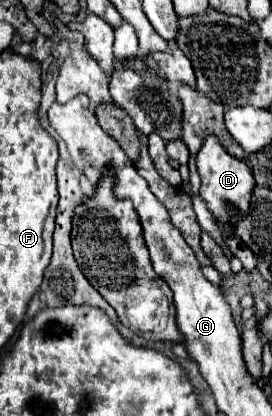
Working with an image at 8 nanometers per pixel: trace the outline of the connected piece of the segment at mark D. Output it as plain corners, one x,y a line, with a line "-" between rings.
205,136
205,142
201,146
197,154
196,166
199,176
201,177
201,198
207,200
207,208
211,210
211,214
225,224
227,234
233,234
231,226
229,226
229,216
225,212
225,202
231,202
233,206
237,206
241,210
241,214
247,216
249,210
249,200
251,200
251,192
255,188
255,180
251,174
251,168
245,160
233,158
227,154
227,150
221,146
217,136

